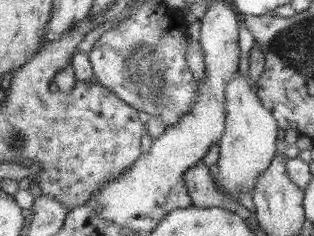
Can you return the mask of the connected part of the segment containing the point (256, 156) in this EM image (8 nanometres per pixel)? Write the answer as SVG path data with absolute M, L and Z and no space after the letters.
M238 71L234 79L226 85L226 129L218 145L219 158L218 179L220 186L224 187L224 194L228 195L234 202L240 193L254 191L259 178L264 171L270 167L276 153L281 151L278 142L278 122L276 118L263 106L256 90L248 84L247 79Z

